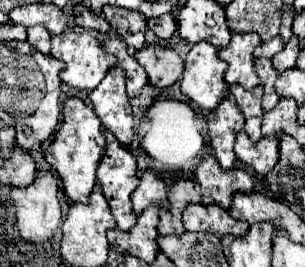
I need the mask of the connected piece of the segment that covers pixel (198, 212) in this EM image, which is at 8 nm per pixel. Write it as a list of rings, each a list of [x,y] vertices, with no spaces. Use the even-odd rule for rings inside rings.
[[[196,202],[196,204],[188,204],[184,210],[184,228],[186,230],[206,230],[214,234],[242,236],[246,234],[248,224],[232,218],[230,212],[224,210],[222,206],[216,206],[216,204],[204,206]]]

